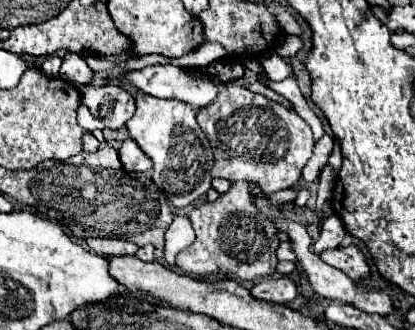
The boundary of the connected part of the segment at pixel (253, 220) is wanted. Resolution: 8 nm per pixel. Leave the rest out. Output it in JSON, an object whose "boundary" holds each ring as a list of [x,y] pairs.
{"boundary":[[[233,183],[231,189],[219,195],[217,201],[203,203],[201,207],[193,209],[189,213],[189,219],[193,223],[197,239],[177,257],[177,269],[183,275],[199,279],[223,273],[227,277],[253,281],[257,277],[269,277],[275,273],[275,249],[279,247],[277,231],[271,221],[255,209],[245,183]]]}

